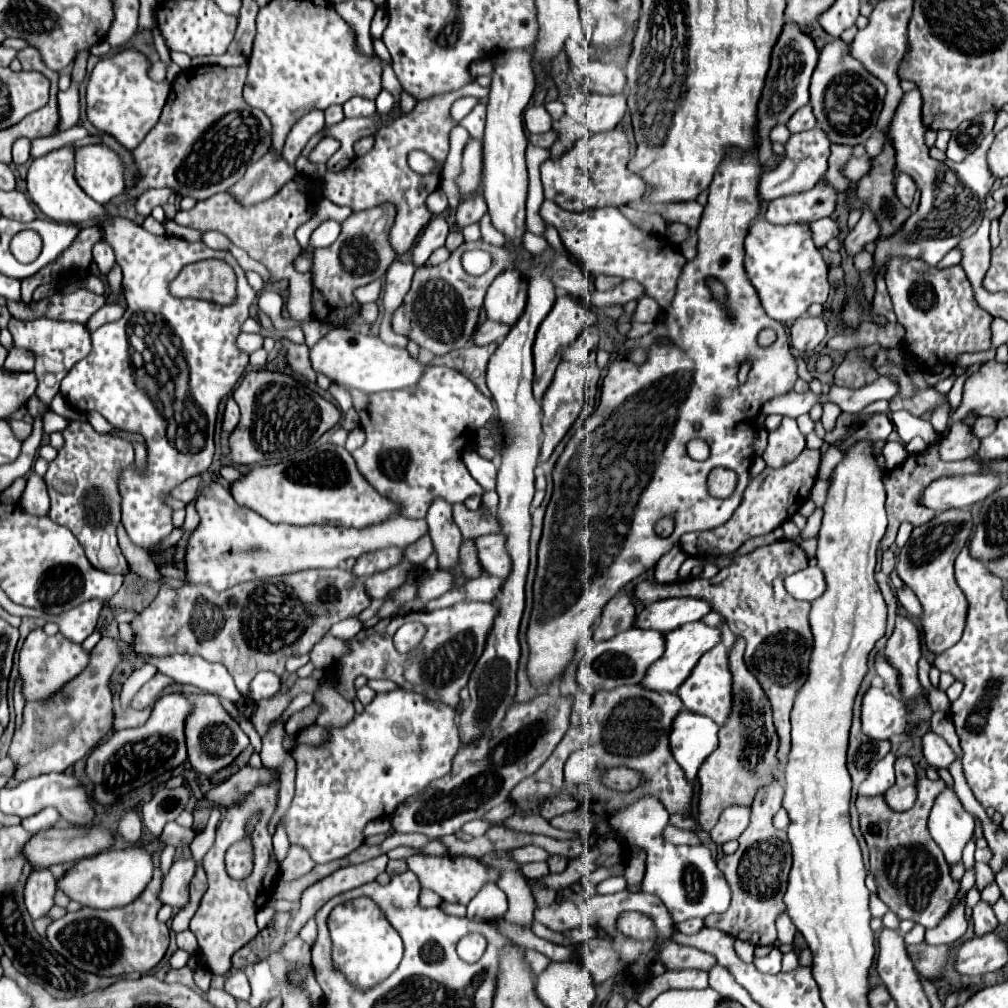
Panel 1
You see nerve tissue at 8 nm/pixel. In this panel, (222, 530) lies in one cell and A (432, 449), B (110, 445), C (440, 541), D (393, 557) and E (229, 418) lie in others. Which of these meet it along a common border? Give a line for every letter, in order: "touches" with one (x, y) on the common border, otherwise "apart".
A: touches (411, 517)
B: apart
C: touches (426, 525)
D: touches (379, 549)
E: apart

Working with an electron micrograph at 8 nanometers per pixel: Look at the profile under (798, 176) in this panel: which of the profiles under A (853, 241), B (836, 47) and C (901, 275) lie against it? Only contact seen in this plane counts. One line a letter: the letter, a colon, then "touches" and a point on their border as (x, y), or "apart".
A: apart
B: touches (824, 133)
C: apart

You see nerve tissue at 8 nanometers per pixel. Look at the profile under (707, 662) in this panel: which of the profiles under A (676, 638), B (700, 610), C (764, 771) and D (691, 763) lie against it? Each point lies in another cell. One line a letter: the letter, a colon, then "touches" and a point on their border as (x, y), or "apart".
A: touches (696, 664)
B: apart
C: touches (731, 689)
D: touches (703, 715)

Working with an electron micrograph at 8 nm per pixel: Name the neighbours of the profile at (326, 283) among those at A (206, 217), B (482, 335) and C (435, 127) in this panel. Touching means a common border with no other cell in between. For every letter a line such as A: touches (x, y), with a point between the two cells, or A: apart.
A: touches (311, 296)
B: apart
C: touches (392, 224)

